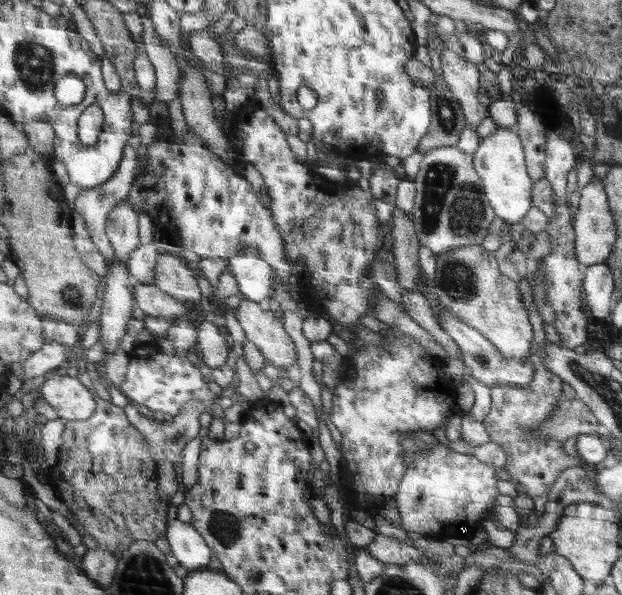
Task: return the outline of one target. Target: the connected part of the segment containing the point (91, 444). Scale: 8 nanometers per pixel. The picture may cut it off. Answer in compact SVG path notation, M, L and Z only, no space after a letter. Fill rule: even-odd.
M85 358L79 359L78 362L79 372L78 378L83 381L83 384L86 387L89 387L91 391L93 391L93 395L97 397L97 411L96 414L91 419L79 420L79 421L71 421L68 420L68 424L66 427L66 432L64 435L64 444L62 447L62 452L60 455L60 462L58 463L58 467L63 474L65 475L65 459L67 459L67 483L71 485L69 487L69 493L71 493L71 497L69 499L73 499L73 501L65 501L65 485L57 485L52 484L51 486L57 491L57 494L61 498L61 500L70 508L72 513L74 513L74 519L70 519L72 525L82 534L84 545L89 549L102 549L103 551L111 551L117 552L120 549L123 551L129 551L131 545L133 545L136 541L147 541L150 542L157 542L162 537L168 537L168 527L170 524L169 515L169 507L171 507L171 500L161 499L161 493L159 493L159 479L157 479L157 460L154 456L153 446L152 443L146 438L146 435L137 429L133 422L131 421L130 417L126 409L121 409L121 407L117 407L115 403L112 401L105 401L105 399L101 399L91 380L92 372L90 371L90 364Z

